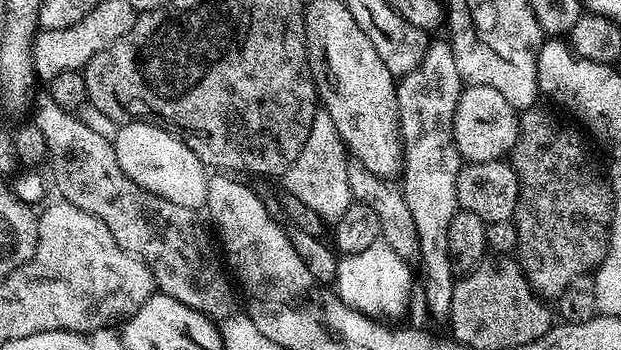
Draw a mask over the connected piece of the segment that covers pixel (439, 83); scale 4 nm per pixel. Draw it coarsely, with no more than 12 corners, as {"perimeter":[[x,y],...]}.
{"perimeter":[[450,43],[398,81],[401,191],[427,308],[446,317],[465,81]]}

